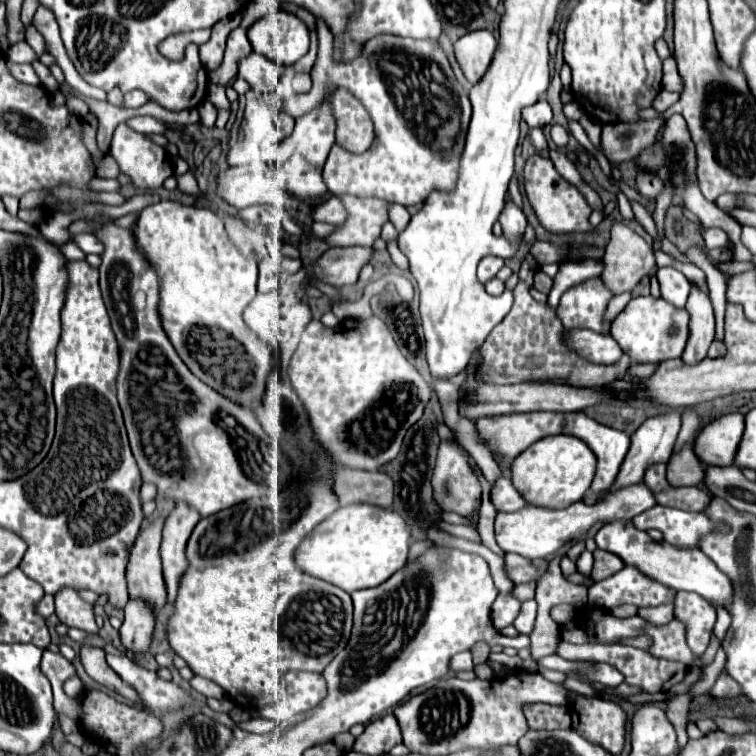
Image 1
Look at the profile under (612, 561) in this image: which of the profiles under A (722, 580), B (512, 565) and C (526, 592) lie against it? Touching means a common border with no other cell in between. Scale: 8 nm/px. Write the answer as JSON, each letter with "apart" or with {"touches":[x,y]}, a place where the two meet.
{"A":{"touches":[613,553]},"B":"apart","C":"apart"}

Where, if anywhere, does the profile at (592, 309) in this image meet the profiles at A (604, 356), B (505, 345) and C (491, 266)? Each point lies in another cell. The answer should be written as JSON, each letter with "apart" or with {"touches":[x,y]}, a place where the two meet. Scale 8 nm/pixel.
{"A":{"touches":[587,329]},"B":{"touches":[560,320]},"C":"apart"}

